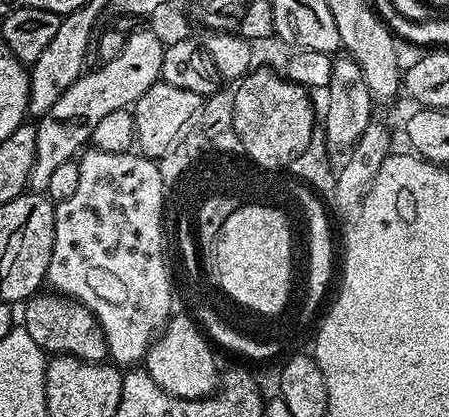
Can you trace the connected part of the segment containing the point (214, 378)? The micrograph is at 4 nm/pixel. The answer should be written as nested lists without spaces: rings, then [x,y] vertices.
[[[175,315],[149,347],[145,358],[145,368],[153,379],[153,383],[169,391],[169,395],[190,401],[210,397],[216,392],[221,381],[221,369],[215,366],[214,352],[216,353],[216,350],[212,342],[205,336],[194,316]]]

